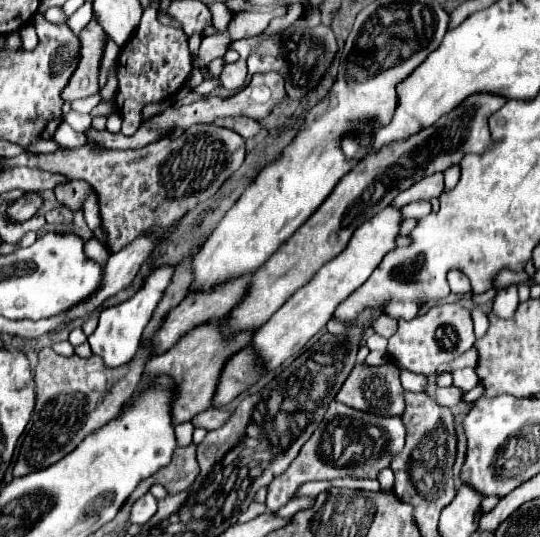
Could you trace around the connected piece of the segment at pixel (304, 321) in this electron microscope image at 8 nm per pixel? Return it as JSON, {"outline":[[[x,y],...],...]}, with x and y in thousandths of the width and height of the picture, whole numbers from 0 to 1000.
{"outline":[[[717,384],[709,395],[698,395],[687,410],[669,417],[661,425],[631,477],[620,477],[602,492],[587,514],[565,536],[554,536],[531,562],[520,581],[509,581],[469,626],[469,644],[476,648],[476,659],[494,678],[494,689],[513,685],[524,670],[543,663],[550,652],[557,652],[576,626],[583,626],[602,603],[617,592],[624,566],[631,566],[646,547],[654,547],[683,514],[687,507],[706,492],[709,477],[735,462],[735,439],[743,425],[746,402],[743,391],[731,384]]]}

